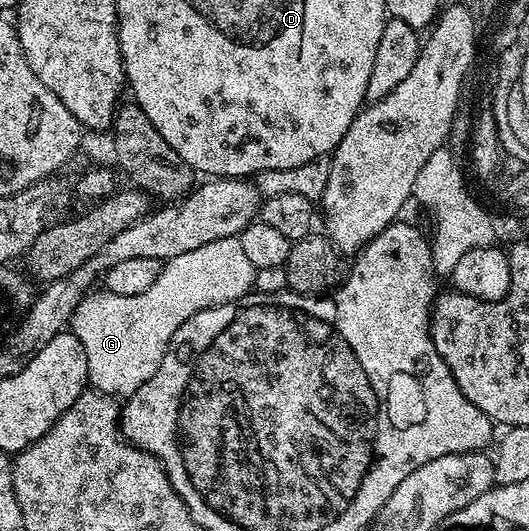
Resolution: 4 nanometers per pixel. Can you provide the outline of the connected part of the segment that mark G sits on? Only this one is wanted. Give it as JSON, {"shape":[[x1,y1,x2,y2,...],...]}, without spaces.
{"shape":[[239,238,210,241,202,249,190,249,182,257,167,260,158,281,134,297,122,297,103,289,85,294,72,312,70,330,82,341,88,366,87,382,102,395,127,397,158,369,178,325,195,311,241,299,253,290,256,268,250,265]]}

